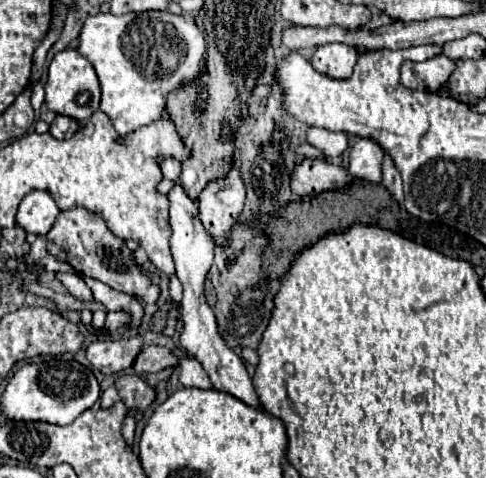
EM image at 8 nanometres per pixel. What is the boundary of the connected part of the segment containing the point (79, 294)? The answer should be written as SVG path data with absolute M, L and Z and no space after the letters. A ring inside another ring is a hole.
M59 273L57 277L63 281L63 285L69 289L69 293L71 293L73 297L77 297L77 299L81 299L81 301L95 301L91 289L85 285L85 281L83 281L81 277L77 277L77 275L73 275L73 273Z

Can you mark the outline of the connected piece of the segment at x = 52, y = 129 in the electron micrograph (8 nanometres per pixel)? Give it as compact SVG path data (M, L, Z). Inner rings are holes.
M57 115L53 119L53 123L49 125L49 133L55 139L69 139L77 129L79 129L79 123L73 121L71 117L65 117L65 115Z

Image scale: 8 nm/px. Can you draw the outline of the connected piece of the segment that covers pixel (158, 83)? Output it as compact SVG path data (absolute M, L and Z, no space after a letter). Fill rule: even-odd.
M145 11L119 17L111 13L87 17L77 51L95 67L101 83L101 111L111 117L119 135L127 135L163 115L169 91L199 71L203 47L203 33L191 19L169 11Z

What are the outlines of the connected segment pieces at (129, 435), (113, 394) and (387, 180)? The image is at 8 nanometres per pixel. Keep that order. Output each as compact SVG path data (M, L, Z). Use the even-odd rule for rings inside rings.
M129 413L129 417L123 423L123 439L127 443L127 449L133 447L133 435L135 435L135 413Z
M109 387L101 393L101 409L109 409L111 405L115 405L119 401L119 393L115 387Z
M385 153L383 157L383 185L385 187L391 187L391 191L395 191L395 199L399 199L399 203L403 201L403 191L401 191L401 173L397 171L393 159L389 153Z

